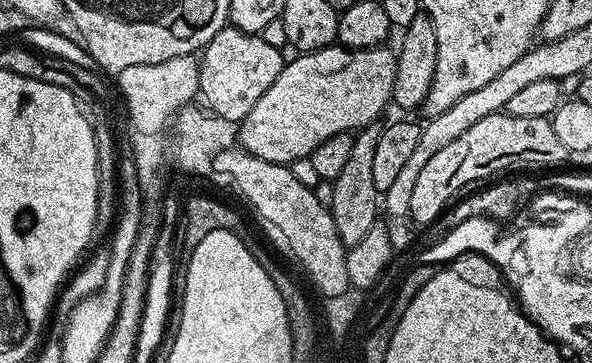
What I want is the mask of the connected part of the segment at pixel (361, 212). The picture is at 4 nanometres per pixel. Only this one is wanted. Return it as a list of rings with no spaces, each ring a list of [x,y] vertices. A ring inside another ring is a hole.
[[[379,124],[367,125],[354,137],[351,154],[344,163],[343,170],[333,181],[332,203],[329,211],[336,223],[337,234],[347,248],[355,246],[364,239],[364,235],[375,228],[376,211],[380,209],[380,194],[373,182],[373,153],[376,152],[377,140],[380,137]]]

